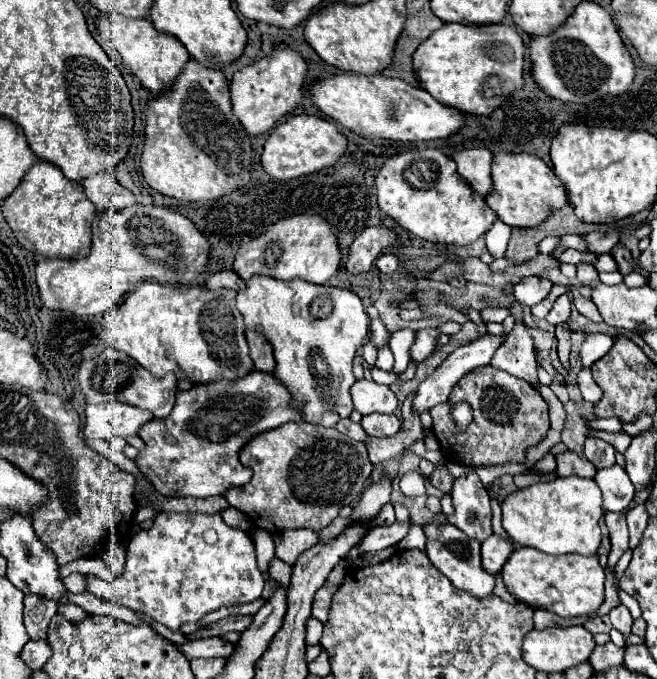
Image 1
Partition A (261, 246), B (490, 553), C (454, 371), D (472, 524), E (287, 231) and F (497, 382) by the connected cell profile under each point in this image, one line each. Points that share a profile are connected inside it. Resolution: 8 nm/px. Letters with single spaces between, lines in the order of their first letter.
A E
B
C
D
F

